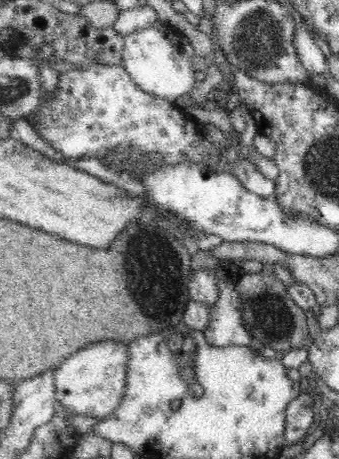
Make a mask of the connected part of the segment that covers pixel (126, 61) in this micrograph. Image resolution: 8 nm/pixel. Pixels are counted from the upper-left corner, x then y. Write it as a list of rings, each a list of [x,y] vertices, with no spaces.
[[[158,21],[147,28],[129,33],[124,38],[122,66],[141,90],[174,102],[179,96],[191,92],[196,81],[193,68],[179,53],[179,39],[172,35],[172,27]]]

